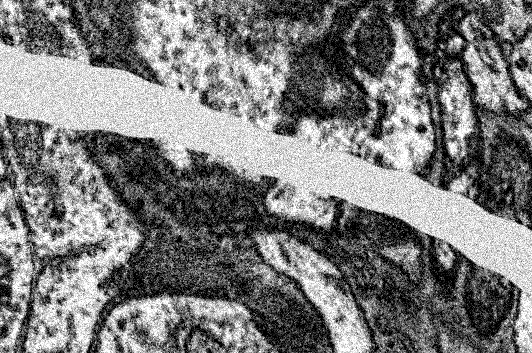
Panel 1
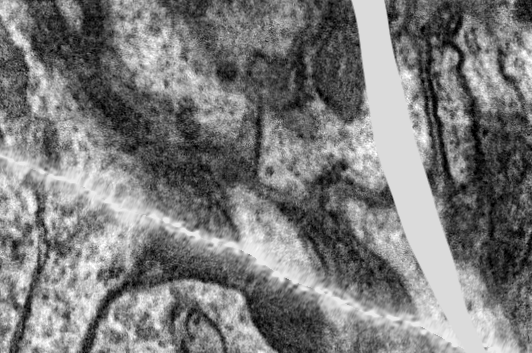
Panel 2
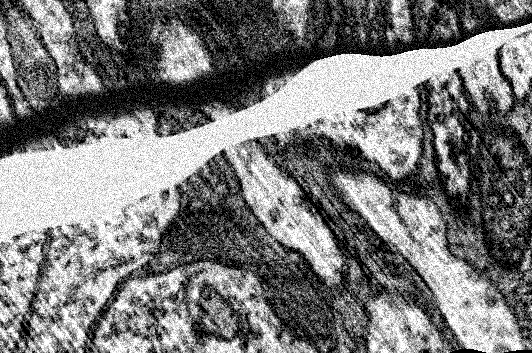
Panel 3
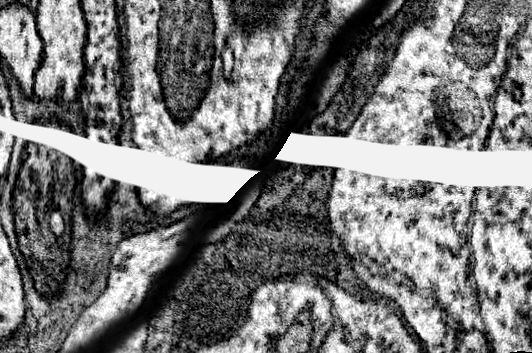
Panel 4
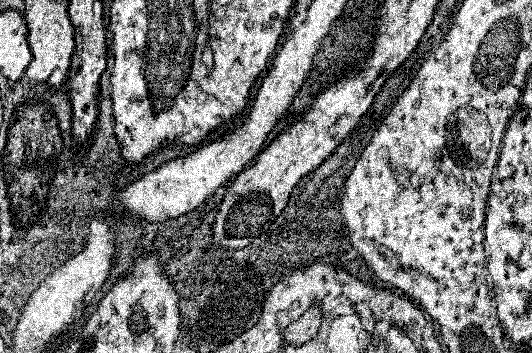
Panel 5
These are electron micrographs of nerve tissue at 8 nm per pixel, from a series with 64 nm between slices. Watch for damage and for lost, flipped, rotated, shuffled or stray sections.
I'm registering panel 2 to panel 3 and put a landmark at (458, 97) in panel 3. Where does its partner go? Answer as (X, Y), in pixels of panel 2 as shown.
(464, 93)

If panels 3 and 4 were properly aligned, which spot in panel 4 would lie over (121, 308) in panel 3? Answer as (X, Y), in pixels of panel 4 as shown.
(395, 335)

